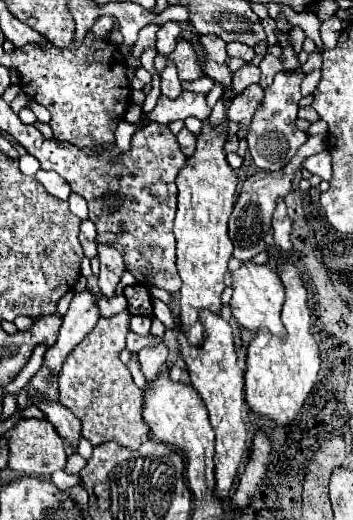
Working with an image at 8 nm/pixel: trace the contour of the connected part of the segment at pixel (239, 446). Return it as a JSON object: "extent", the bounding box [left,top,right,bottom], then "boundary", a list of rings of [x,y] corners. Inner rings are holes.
{"extent":[168,299,248,497],"boundary":[[[172,299],[172,303],[168,303],[168,305],[170,305],[170,309],[174,313],[174,319],[176,319],[180,357],[186,363],[186,371],[190,375],[192,385],[202,395],[202,399],[208,407],[210,423],[216,431],[216,455],[214,455],[214,463],[216,463],[216,497],[228,497],[228,493],[234,485],[236,473],[238,473],[238,465],[240,465],[240,461],[244,457],[244,451],[246,451],[246,441],[248,441],[248,431],[246,431],[246,425],[244,425],[244,395],[242,395],[242,375],[244,373],[238,367],[232,327],[218,313],[202,311],[200,319],[202,319],[202,325],[204,325],[204,341],[200,345],[190,345],[186,335],[180,329],[176,299]]]}

